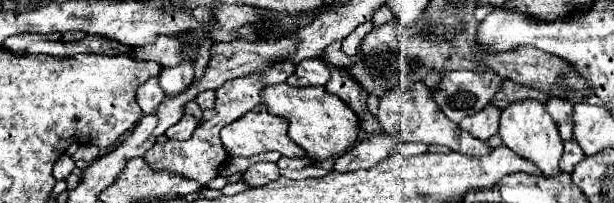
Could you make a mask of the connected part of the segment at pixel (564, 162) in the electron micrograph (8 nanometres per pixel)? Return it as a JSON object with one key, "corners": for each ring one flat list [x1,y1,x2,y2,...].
{"corners":[[575,139,565,141,565,151,563,151,563,157,561,157,561,171,571,173,573,167,583,159,585,159,585,153,581,151,579,143]]}

